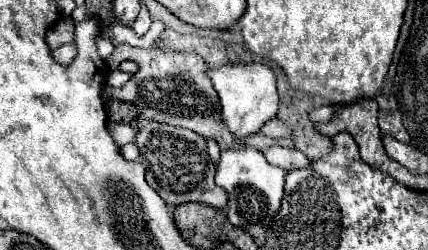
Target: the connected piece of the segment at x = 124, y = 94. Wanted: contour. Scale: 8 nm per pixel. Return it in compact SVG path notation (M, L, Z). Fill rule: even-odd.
M116 46L114 48L114 62L120 64L120 60L132 60L140 68L138 72L130 78L130 82L122 88L104 88L106 96L118 98L122 102L132 102L140 110L140 118L144 120L154 120L160 124L176 126L176 128L188 128L206 140L212 138L220 144L220 148L244 148L252 146L258 150L266 150L272 146L272 142L278 142L282 146L290 146L290 138L268 138L264 134L256 134L248 138L248 142L236 142L228 130L224 130L220 122L220 104L218 104L218 94L212 88L212 82L206 74L206 64L200 56L196 54L184 54L184 52L164 52L164 50L142 50L142 48L132 48L132 46Z

